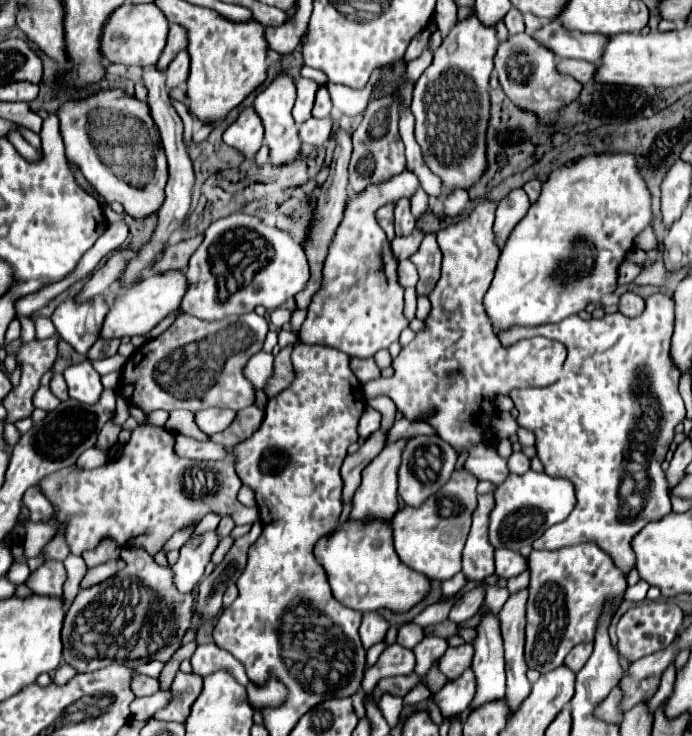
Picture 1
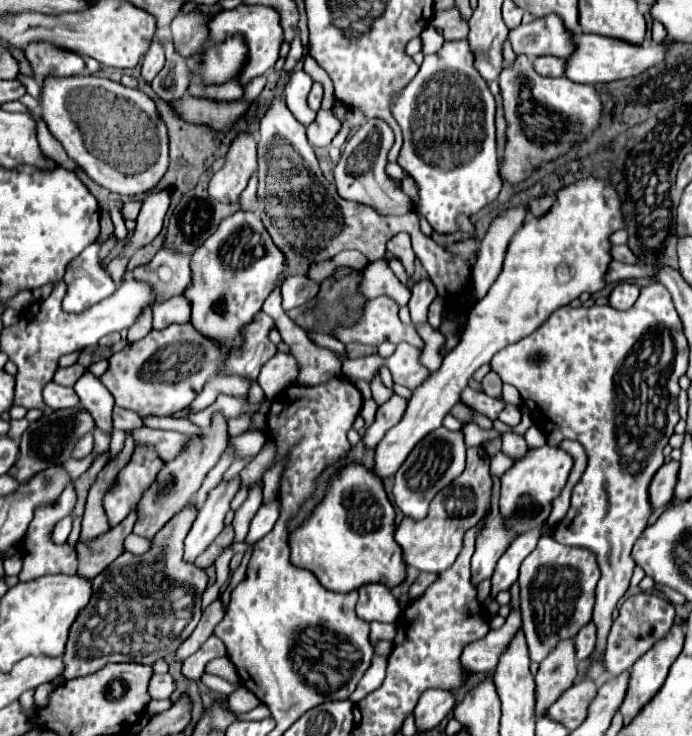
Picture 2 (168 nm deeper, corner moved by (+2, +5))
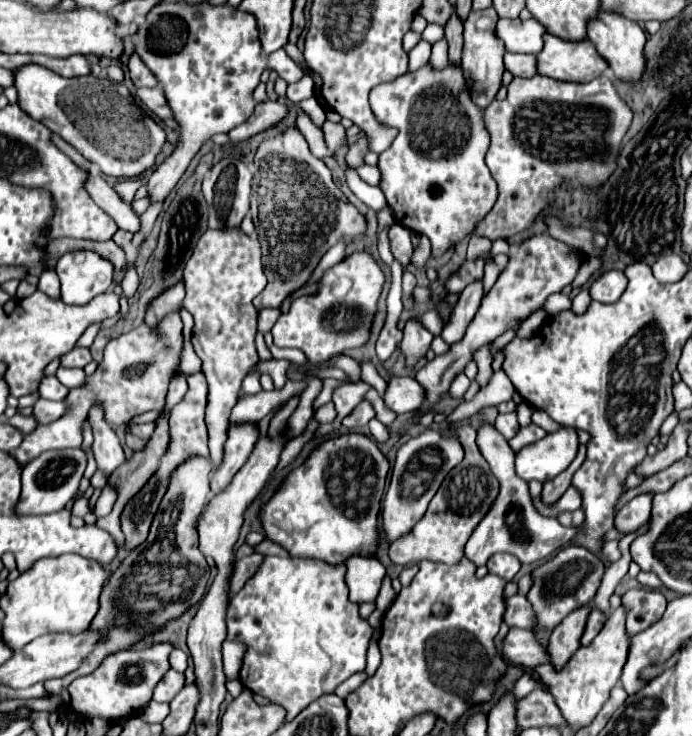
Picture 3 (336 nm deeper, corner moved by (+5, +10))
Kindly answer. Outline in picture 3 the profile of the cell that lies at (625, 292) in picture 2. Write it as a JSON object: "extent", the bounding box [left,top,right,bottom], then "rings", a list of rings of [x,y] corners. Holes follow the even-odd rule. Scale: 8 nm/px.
{"extent":[589,271,627,303],"rings":[[[605,271],[589,285],[589,295],[599,303],[613,303],[619,299],[625,287],[627,277],[623,275],[623,271]]]}

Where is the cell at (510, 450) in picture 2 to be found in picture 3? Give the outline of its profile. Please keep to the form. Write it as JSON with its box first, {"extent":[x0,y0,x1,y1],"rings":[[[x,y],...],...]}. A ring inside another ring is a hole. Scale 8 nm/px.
{"extent":[495,411,519,439],"rings":[[[513,411],[513,413],[499,413],[497,419],[495,419],[495,427],[497,427],[507,439],[511,439],[511,437],[517,433],[517,429],[519,429],[517,413],[515,413],[515,411]]]}

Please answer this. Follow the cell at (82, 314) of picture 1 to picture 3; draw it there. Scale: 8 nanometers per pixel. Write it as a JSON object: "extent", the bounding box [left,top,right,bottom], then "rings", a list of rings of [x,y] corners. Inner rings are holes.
{"extent":[55,251,113,305],"rings":[[[71,251],[59,259],[55,273],[61,281],[61,299],[67,305],[87,305],[93,297],[105,293],[113,279],[113,263],[93,251]]]}

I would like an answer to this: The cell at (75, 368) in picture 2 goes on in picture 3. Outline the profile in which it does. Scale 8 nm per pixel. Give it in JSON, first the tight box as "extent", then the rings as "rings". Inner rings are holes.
{"extent":[61,347,91,367],"rings":[[[73,347],[69,353],[61,357],[63,367],[85,367],[91,361],[91,353],[87,347]]]}

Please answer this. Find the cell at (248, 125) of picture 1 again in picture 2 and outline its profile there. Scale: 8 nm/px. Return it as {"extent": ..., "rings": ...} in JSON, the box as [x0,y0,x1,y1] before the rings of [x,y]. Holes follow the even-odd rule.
{"extent":[208,132,256,202],"rings":[[[240,132],[226,154],[226,164],[210,180],[208,192],[220,202],[236,202],[256,170],[256,138],[250,132]]]}

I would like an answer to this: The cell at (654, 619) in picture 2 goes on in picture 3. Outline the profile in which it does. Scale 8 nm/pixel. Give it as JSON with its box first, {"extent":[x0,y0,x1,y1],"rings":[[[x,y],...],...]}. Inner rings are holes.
{"extent":[623,587,667,635],"rings":[[[641,587],[627,591],[623,595],[623,605],[627,609],[627,633],[635,635],[663,617],[667,601],[663,593]]]}

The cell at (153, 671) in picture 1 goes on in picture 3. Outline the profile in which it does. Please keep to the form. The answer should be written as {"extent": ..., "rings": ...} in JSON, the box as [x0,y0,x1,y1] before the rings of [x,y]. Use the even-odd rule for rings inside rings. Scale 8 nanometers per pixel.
{"extent":[169,649,187,673],"rings":[[[175,649],[175,651],[171,653],[169,661],[171,661],[171,667],[177,669],[177,671],[181,671],[181,673],[187,669],[187,655],[185,655],[181,649]]]}

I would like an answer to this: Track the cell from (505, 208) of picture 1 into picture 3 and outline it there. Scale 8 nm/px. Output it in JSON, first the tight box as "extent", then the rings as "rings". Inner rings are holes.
{"extent":[441,281,483,345],"rings":[[[475,281],[461,291],[461,297],[459,297],[455,309],[451,311],[449,321],[445,323],[445,327],[441,331],[441,339],[447,345],[457,343],[459,337],[465,335],[467,325],[471,323],[471,319],[475,317],[479,305],[481,305],[481,297],[483,297],[483,283],[481,281]]]}

